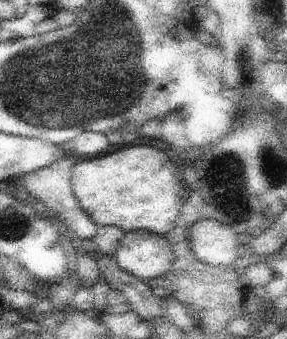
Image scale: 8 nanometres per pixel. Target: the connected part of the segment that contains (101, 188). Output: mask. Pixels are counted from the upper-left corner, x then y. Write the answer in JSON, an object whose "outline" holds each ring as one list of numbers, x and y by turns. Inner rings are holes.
{"outline":[[131,142,76,163,71,183,82,210,98,227,116,225,125,233,142,229,159,235,176,226,188,188,163,150,142,144,133,146]]}

